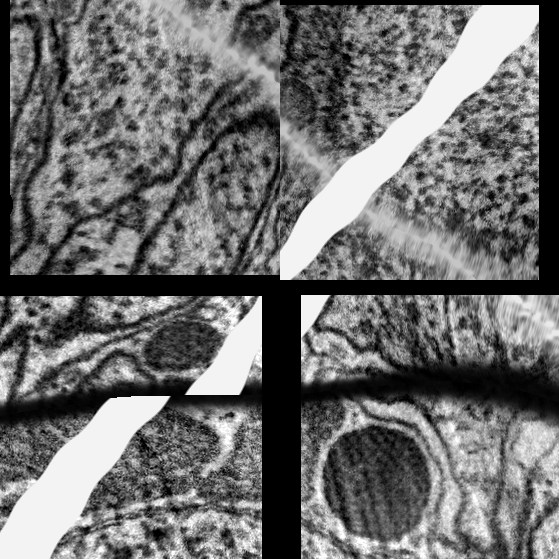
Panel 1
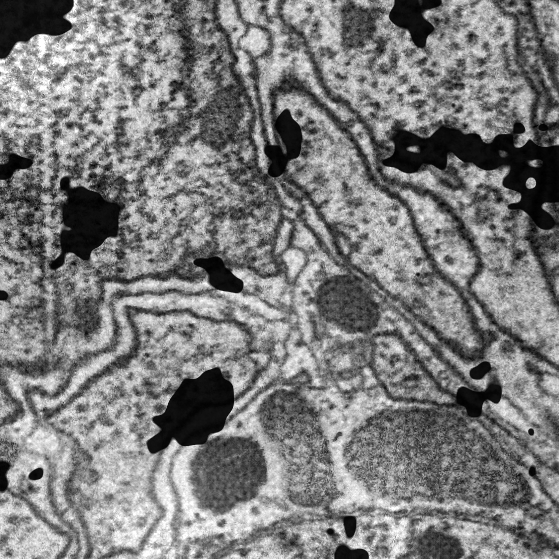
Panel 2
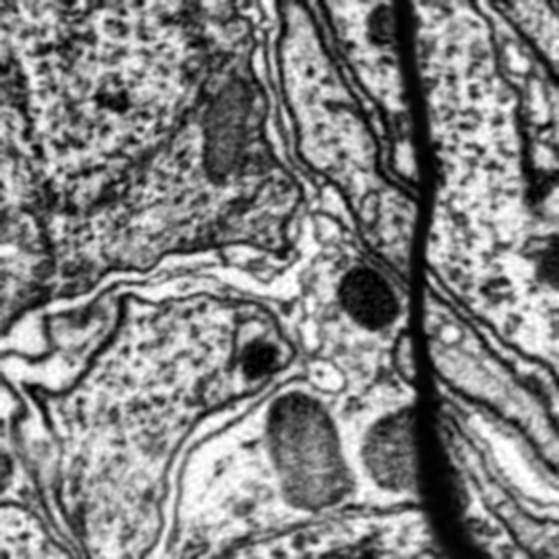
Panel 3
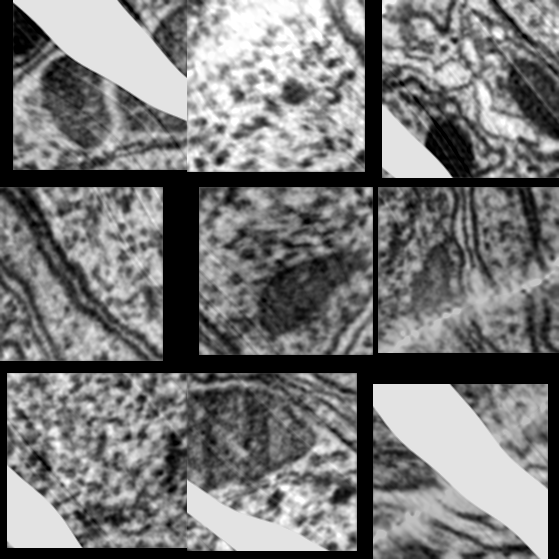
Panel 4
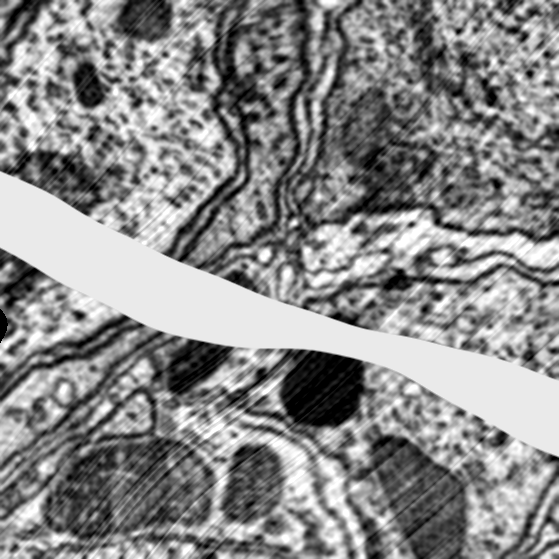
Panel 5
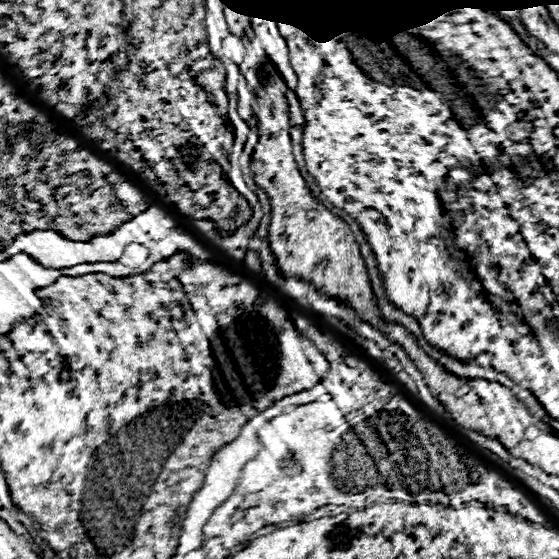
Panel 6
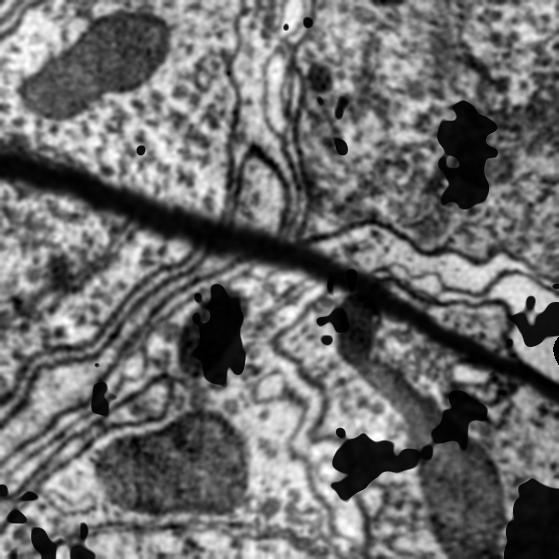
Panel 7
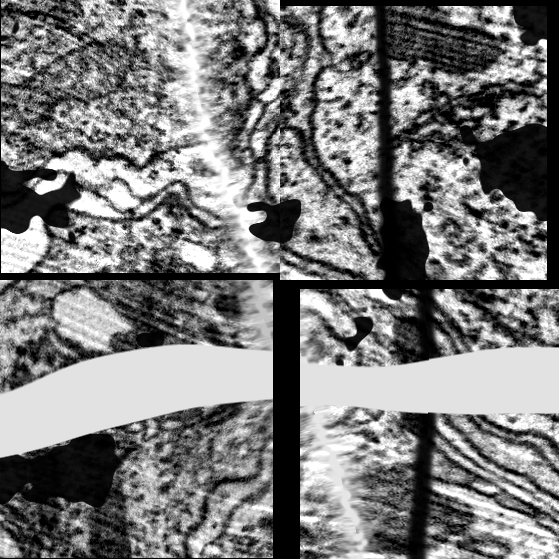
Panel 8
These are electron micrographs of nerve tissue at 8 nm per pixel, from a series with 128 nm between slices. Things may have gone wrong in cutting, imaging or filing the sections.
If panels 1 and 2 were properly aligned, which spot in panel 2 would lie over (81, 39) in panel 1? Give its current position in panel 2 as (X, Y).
(501, 43)

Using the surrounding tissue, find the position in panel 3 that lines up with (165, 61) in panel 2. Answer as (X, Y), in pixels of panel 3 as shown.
(181, 52)

